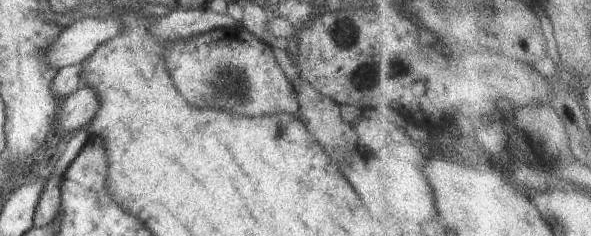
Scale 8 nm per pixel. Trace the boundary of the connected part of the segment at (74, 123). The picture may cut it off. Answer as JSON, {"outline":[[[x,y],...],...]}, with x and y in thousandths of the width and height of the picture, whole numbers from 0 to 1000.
{"outline":[[[134,364],[125,398],[113,407],[102,436],[88,564],[100,564],[102,576],[118,559],[125,568],[129,551],[152,521],[166,458],[169,441],[162,390],[156,373]]]}

